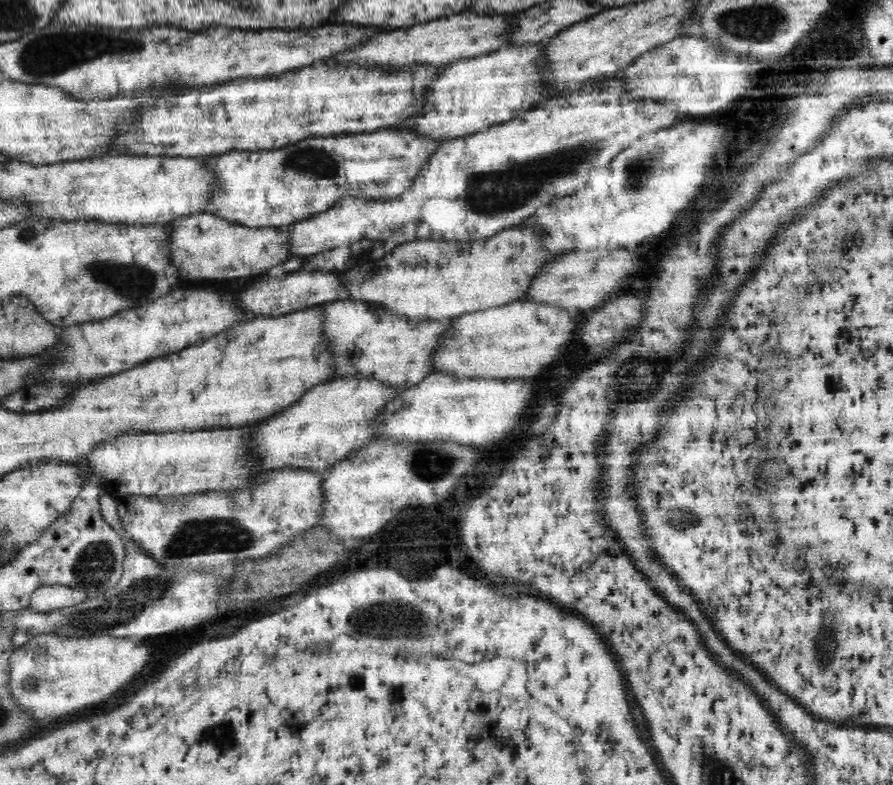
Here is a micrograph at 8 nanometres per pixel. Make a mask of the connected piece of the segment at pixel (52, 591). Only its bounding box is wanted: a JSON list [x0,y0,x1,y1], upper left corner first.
[28,585,87,612]

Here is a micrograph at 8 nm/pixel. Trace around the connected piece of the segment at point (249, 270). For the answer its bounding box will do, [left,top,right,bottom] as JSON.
[167,212,291,280]

